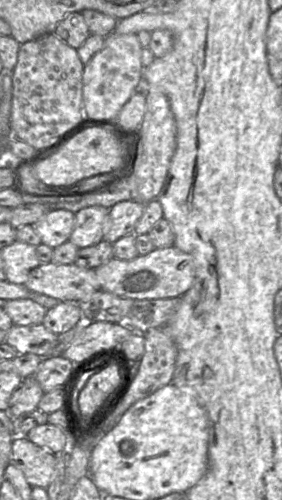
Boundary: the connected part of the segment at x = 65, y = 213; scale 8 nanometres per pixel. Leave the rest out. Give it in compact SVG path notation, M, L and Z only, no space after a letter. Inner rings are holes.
M66 209L50 210L32 224L43 244L55 248L68 241L75 224L75 213Z

